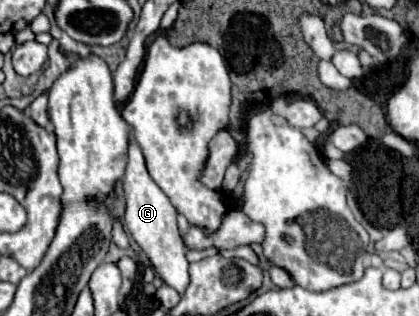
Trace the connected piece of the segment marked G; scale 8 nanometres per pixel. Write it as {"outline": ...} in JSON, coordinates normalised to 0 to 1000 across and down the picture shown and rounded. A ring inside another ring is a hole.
{"outline":[[[310,449],[305,494],[310,494],[305,525],[291,557],[291,589],[301,620],[301,725],[317,759],[325,759],[334,791],[353,810],[358,835],[368,842],[368,854],[377,861],[389,892],[420,911],[420,924],[434,937],[444,924],[444,905],[453,899],[453,867],[449,867],[449,823],[439,804],[439,778],[420,722],[420,658],[406,646],[401,620],[358,563],[344,519],[339,475],[325,449]]]}

